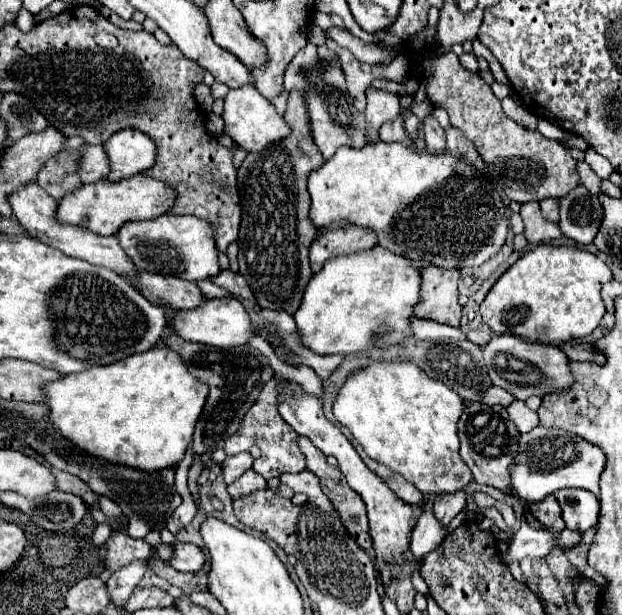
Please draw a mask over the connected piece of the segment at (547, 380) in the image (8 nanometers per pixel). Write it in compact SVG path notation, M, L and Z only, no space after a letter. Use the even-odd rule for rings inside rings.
M504 334L494 336L486 346L482 346L484 364L492 378L492 384L512 392L518 400L526 400L530 396L544 398L556 390L568 390L572 384L572 372L568 370L568 358L562 354L558 346L540 344L540 342L526 342L522 338Z

